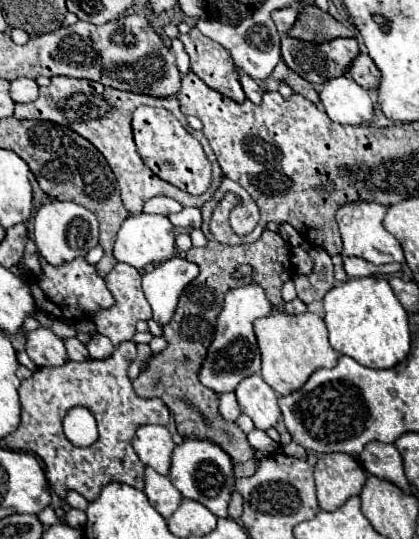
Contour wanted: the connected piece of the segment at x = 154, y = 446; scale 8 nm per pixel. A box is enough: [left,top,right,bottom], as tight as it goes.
[133,424,175,476]

